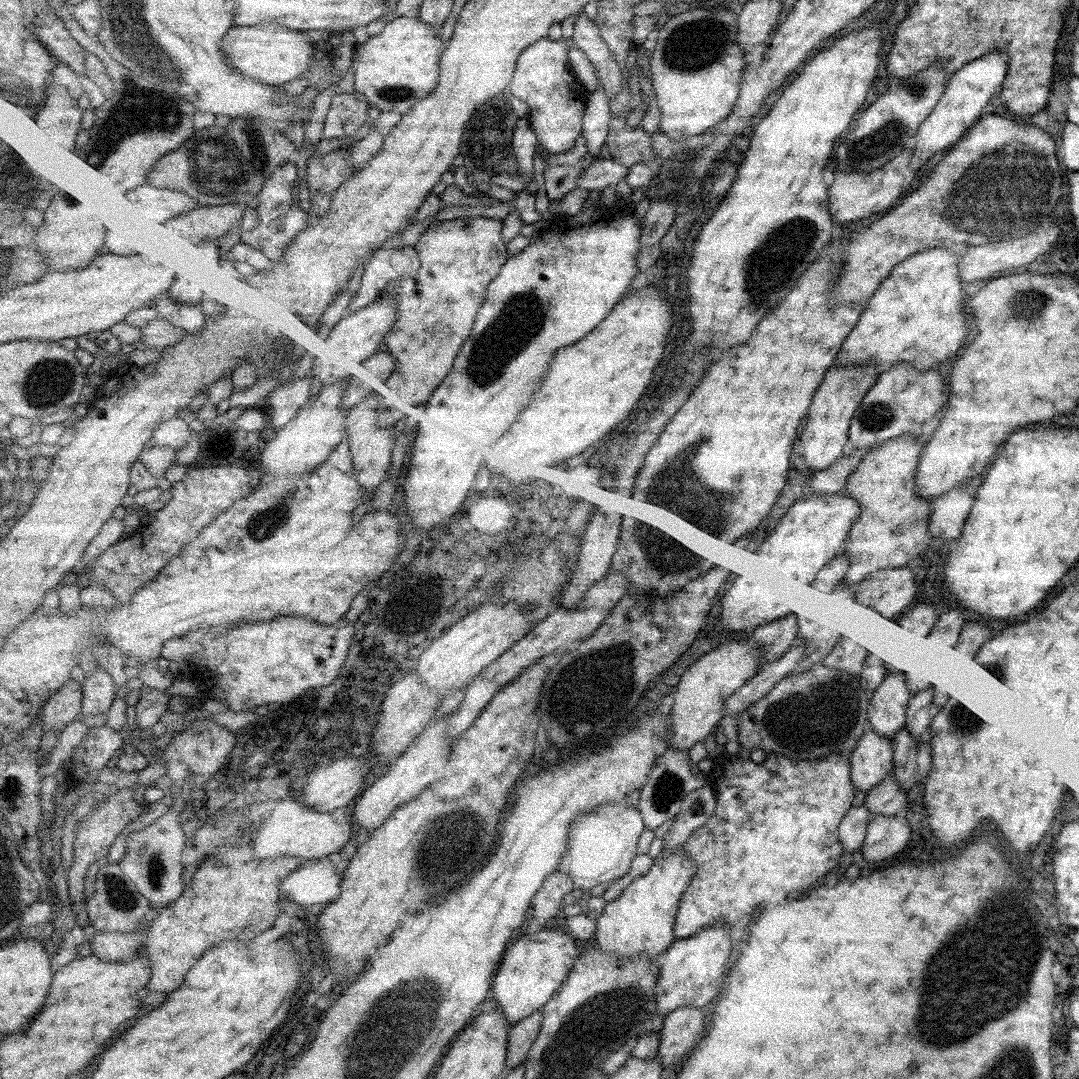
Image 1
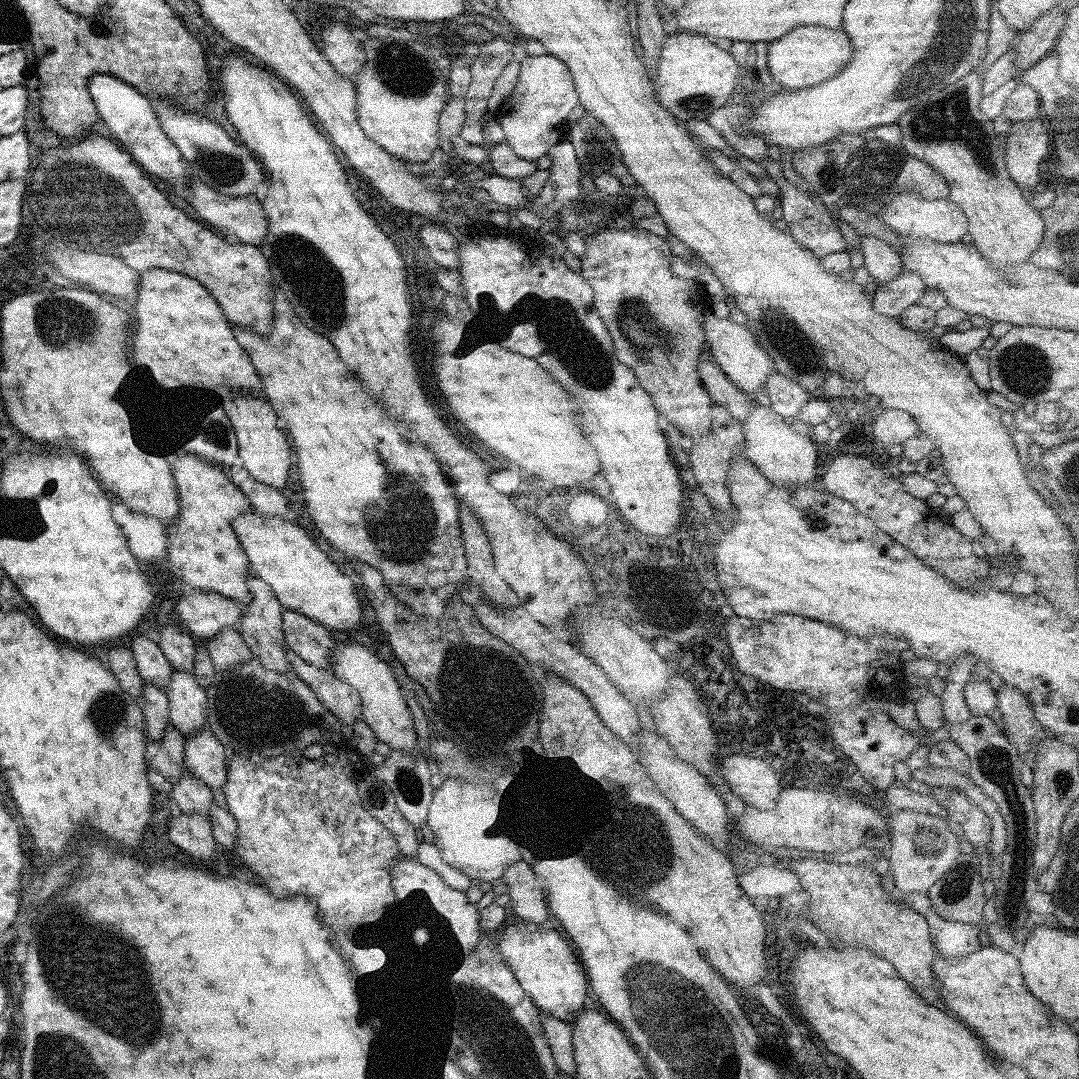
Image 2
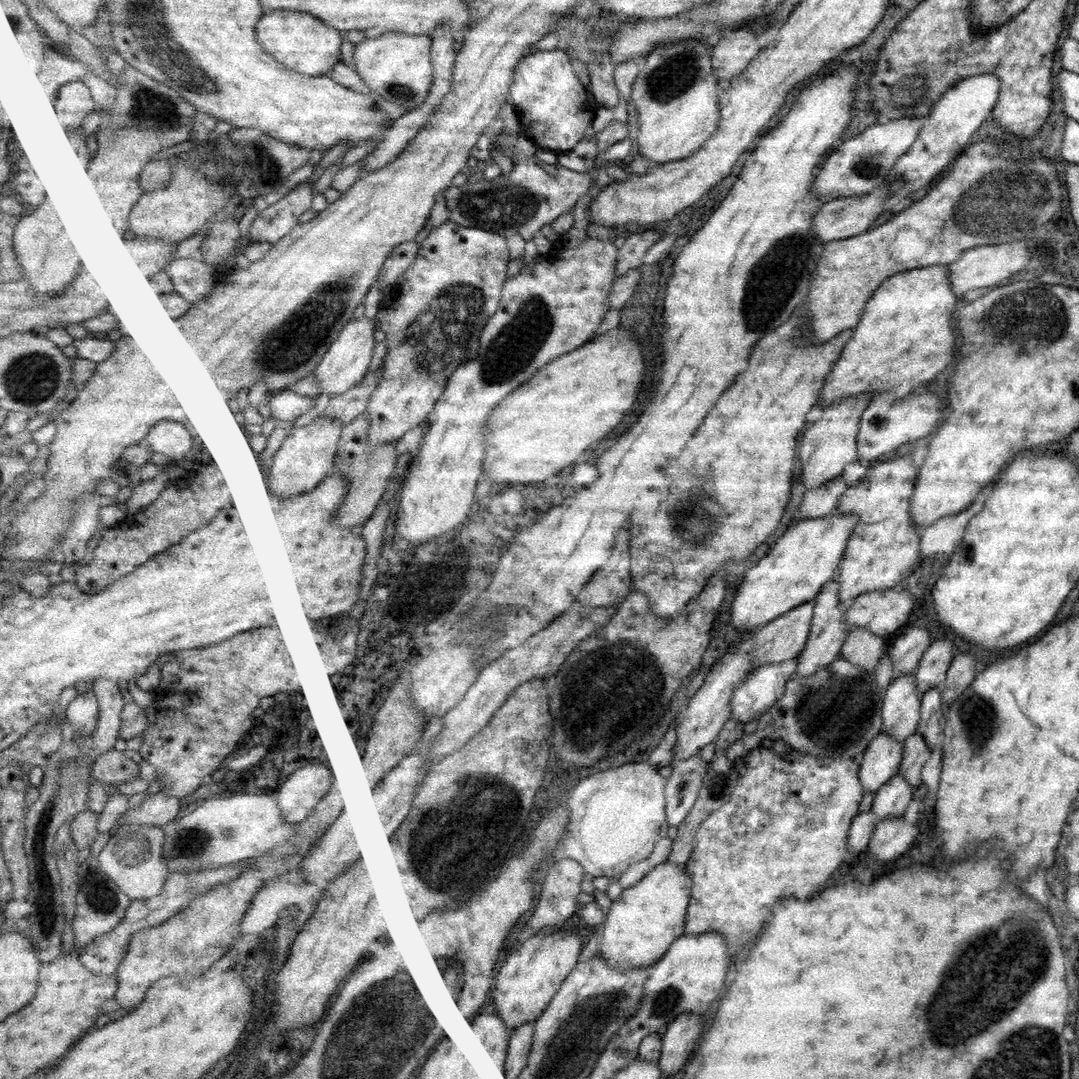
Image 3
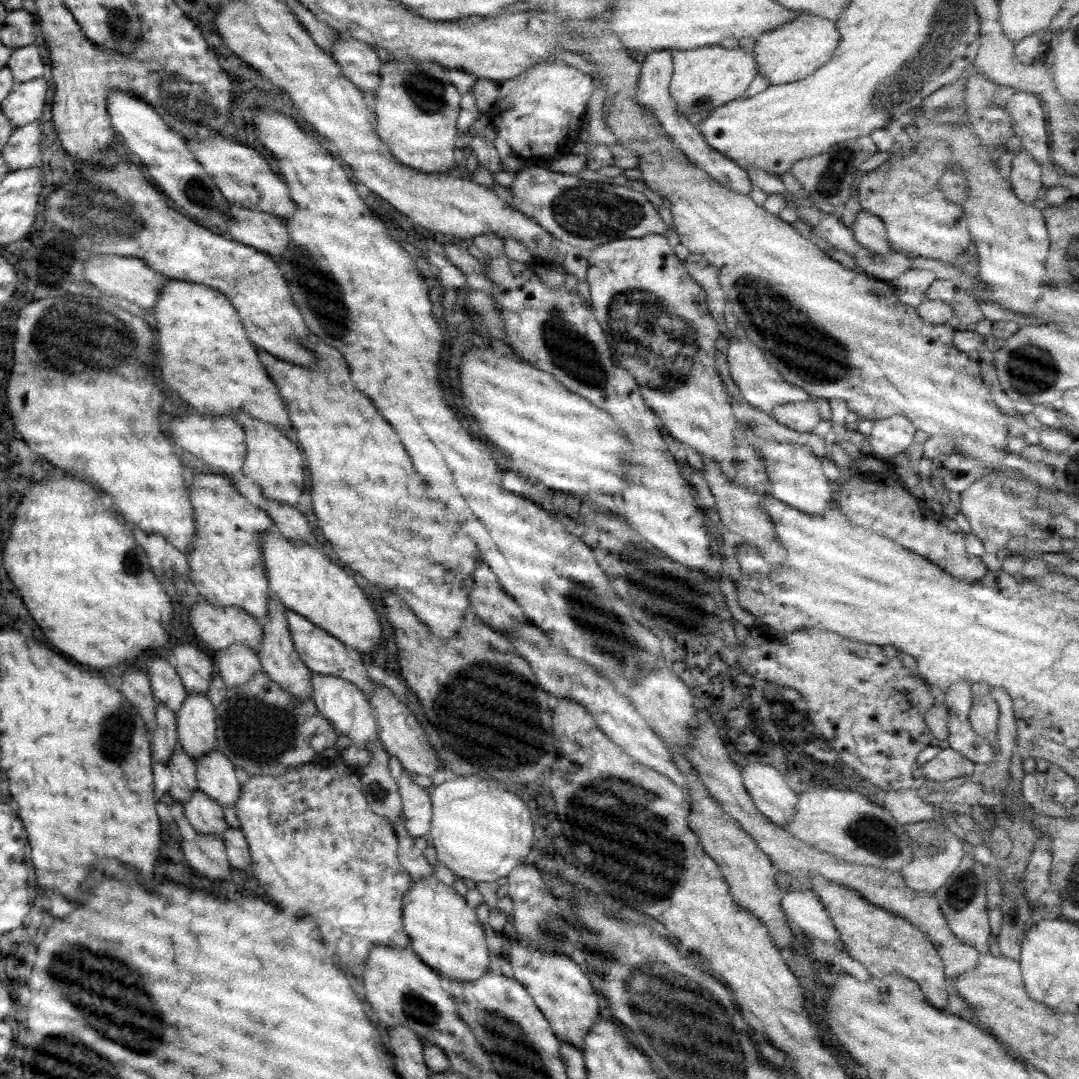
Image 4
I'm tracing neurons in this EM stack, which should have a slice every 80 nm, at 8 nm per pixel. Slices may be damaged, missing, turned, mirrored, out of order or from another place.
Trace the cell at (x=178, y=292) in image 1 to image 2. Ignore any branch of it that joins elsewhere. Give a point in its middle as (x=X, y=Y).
(x=880, y=260)

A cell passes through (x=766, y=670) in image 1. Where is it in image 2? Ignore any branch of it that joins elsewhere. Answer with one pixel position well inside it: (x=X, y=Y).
(x=342, y=700)

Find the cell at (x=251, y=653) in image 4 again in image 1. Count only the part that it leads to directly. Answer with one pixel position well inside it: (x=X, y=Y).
(x=849, y=656)

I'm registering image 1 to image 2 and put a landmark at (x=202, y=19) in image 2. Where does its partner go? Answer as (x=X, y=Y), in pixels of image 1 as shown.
(x=884, y=6)

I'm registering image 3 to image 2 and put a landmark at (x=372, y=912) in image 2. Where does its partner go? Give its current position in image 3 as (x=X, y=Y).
(x=715, y=908)

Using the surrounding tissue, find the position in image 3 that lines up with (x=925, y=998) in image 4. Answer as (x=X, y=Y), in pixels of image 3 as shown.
(x=134, y=1007)

